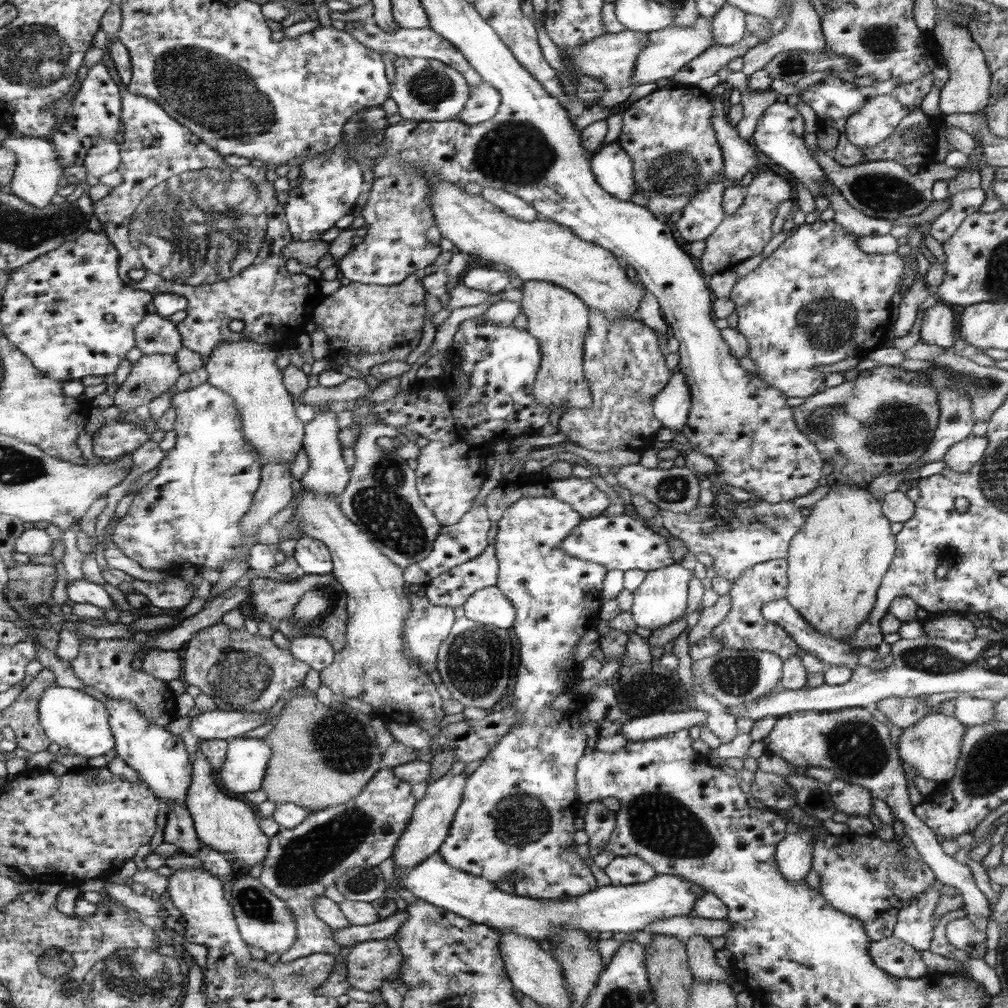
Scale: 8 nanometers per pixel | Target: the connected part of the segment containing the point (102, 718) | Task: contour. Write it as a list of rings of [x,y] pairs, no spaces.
[[[54,684],[42,693],[37,706],[40,724],[46,736],[62,748],[72,750],[74,755],[91,759],[105,755],[115,747],[115,737],[110,725],[110,712],[102,702],[88,696],[85,692]]]

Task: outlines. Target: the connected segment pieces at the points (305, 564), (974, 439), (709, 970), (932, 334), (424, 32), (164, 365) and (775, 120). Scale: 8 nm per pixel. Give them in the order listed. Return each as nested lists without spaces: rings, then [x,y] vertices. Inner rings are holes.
[[[305,534],[297,540],[293,556],[305,574],[328,574],[334,570],[334,557],[327,545]]]
[[[987,435],[967,436],[945,452],[945,466],[956,472],[968,472],[984,456],[988,443]]]
[[[693,936],[687,940],[689,964],[695,980],[728,980],[731,970],[724,970],[716,963],[717,950],[712,947],[708,937]]]
[[[938,301],[925,310],[920,324],[920,336],[923,341],[952,350],[956,331],[958,330],[954,310],[946,306],[946,303]]]
[[[348,21],[345,24],[345,31],[360,41],[360,44],[371,48],[374,52],[379,53],[392,53],[404,58],[428,58],[436,59],[444,64],[451,65],[452,68],[461,72],[466,79],[466,82],[472,87],[477,87],[479,82],[483,81],[483,77],[475,68],[466,60],[466,57],[451,43],[448,42],[443,36],[440,36],[434,29],[418,28],[408,29],[399,28],[394,32],[384,32],[377,24],[368,24],[362,21]]]
[[[143,354],[142,357],[132,365],[129,377],[121,384],[114,396],[114,405],[122,409],[120,423],[128,423],[127,416],[123,416],[128,410],[134,410],[148,402],[169,388],[174,388],[182,374],[178,361],[171,354]]]
[[[776,101],[764,112],[763,117],[759,120],[758,126],[752,136],[752,142],[756,144],[756,150],[764,153],[771,159],[772,164],[785,168],[795,181],[804,185],[804,188],[817,197],[823,194],[822,183],[826,183],[826,174],[820,168],[816,159],[812,158],[810,150],[806,148],[804,142],[804,118],[795,107],[788,105],[787,102],[780,103]]]

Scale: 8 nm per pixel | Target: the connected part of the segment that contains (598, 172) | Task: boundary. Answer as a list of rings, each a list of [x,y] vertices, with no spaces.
[[[616,141],[604,144],[595,152],[591,169],[602,188],[619,200],[631,201],[638,191],[634,180],[634,160]]]

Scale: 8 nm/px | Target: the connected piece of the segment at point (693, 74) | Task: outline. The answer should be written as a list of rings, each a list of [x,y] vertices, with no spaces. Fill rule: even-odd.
[[[750,33],[744,36],[740,42],[730,46],[713,45],[710,50],[704,51],[702,55],[691,60],[682,71],[670,79],[669,83],[675,86],[696,86],[702,78],[714,76],[731,60],[741,59],[748,50],[762,41],[766,41],[766,38],[759,38]]]

